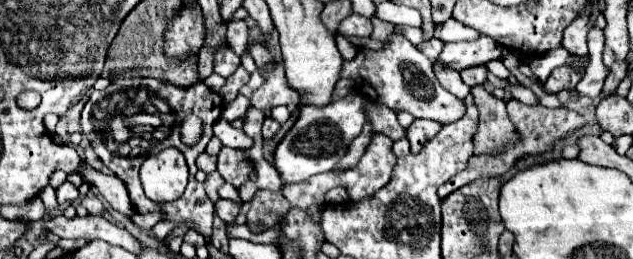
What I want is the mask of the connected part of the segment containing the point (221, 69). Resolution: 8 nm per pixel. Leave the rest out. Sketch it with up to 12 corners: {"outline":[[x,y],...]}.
{"outline":[[231,47],[217,49],[213,71],[229,77],[239,67],[239,55]]}

